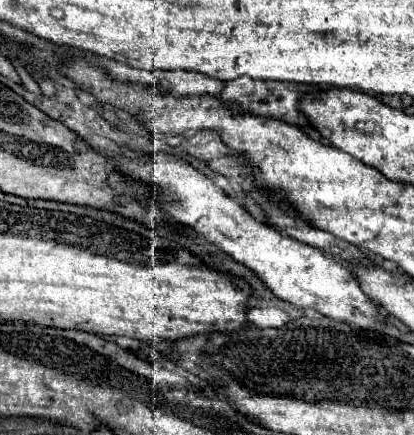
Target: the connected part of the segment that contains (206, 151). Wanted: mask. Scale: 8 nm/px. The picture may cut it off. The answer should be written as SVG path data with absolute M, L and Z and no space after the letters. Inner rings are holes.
M197 132L193 136L189 136L181 146L179 150L183 154L189 154L201 162L211 162L213 158L219 158L219 156L227 156L227 154L235 154L231 148L227 148L223 144L223 140L219 138L219 134L215 132Z

